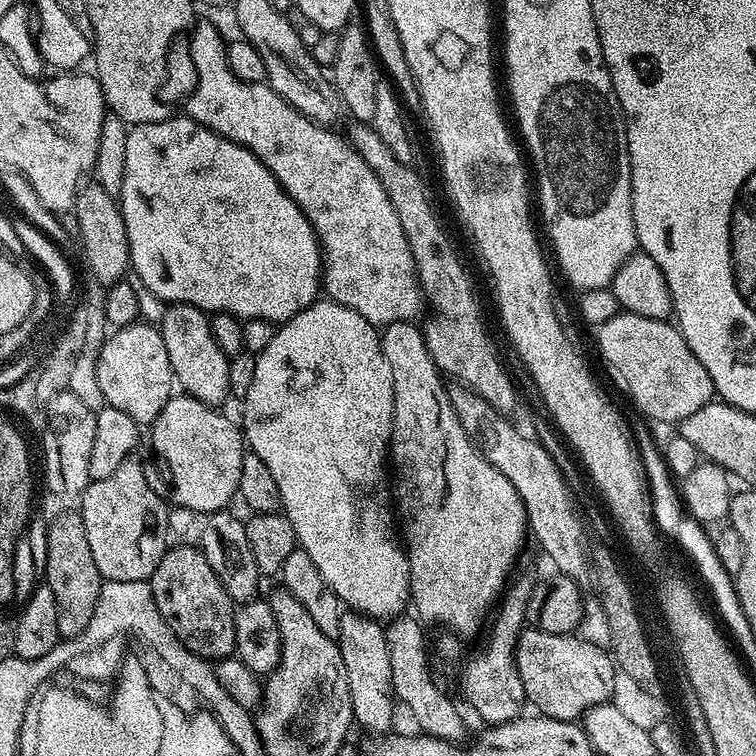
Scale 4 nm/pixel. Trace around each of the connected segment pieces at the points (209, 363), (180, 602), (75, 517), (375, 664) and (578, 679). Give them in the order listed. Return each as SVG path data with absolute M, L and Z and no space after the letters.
M170 304L164 309L164 317L158 327L162 342L166 342L166 354L170 354L170 366L175 383L180 384L185 393L198 398L203 404L220 406L224 399L229 399L230 370L229 357L218 346L212 333L212 321L209 313L189 304Z
M169 547L150 583L158 612L186 650L209 662L225 660L235 653L237 605L226 594L222 582L218 582L218 574L210 570L210 562L206 562L199 547Z
M61 514L51 521L48 537L44 540L44 560L42 556L42 576L46 586L54 590L54 602L58 602L58 634L61 641L72 642L80 636L92 620L97 619L96 607L100 593L101 578L94 557L90 555L90 542L86 542L86 526L78 514Z
M346 610L342 616L341 633L337 644L350 686L353 721L368 730L370 734L389 733L393 729L391 726L396 704L392 691L385 627L377 619L353 610Z
M531 626L525 627L516 642L516 665L518 678L522 678L525 701L533 704L535 711L542 716L549 716L555 720L579 721L585 712L599 704L611 701L615 686L615 676L618 668L613 657L605 653L596 644L588 640L579 640L576 634L556 635L540 632Z

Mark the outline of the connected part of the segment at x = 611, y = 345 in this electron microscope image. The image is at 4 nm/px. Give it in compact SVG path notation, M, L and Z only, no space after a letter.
M621 310L610 322L599 325L596 344L608 367L608 376L636 403L636 408L649 421L679 425L690 414L712 403L716 387L706 374L706 366L694 358L694 350L686 346L679 327L668 320L642 318Z

